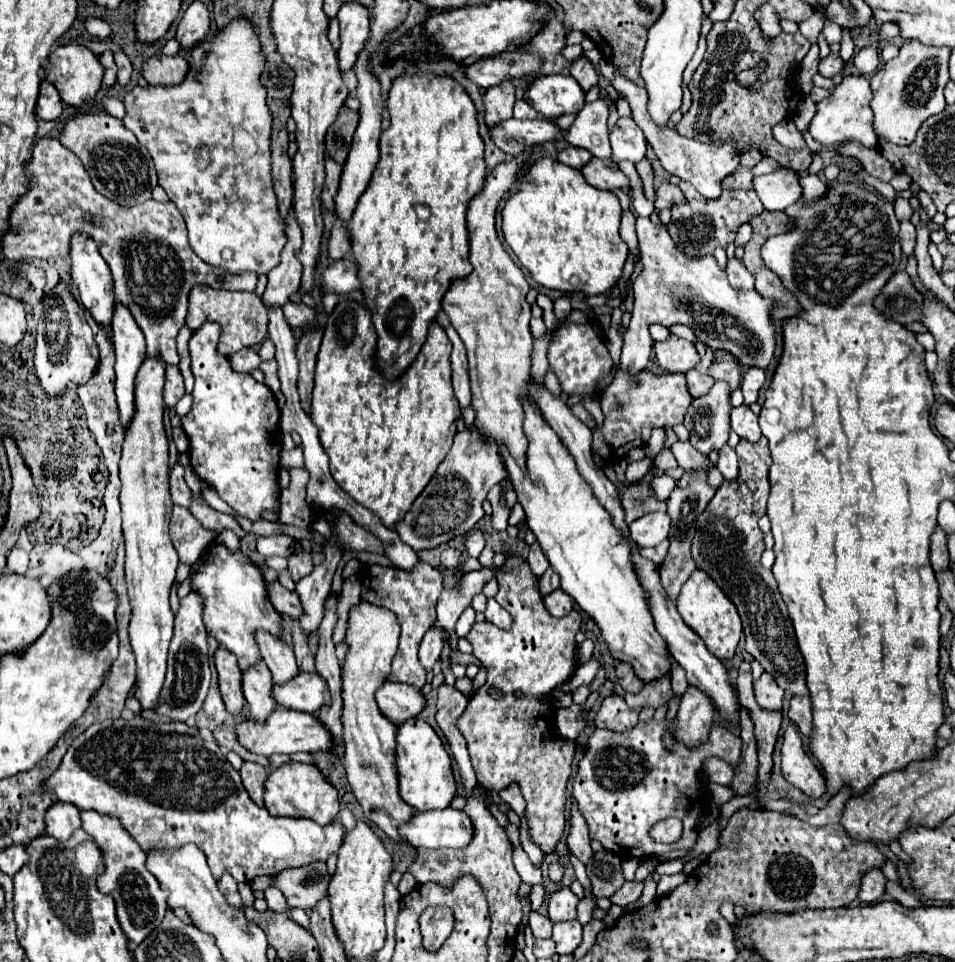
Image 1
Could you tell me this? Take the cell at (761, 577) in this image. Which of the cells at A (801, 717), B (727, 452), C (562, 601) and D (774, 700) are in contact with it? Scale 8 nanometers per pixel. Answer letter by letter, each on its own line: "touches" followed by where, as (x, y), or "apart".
A: touches (799, 694)
B: touches (737, 465)
C: apart
D: touches (776, 682)

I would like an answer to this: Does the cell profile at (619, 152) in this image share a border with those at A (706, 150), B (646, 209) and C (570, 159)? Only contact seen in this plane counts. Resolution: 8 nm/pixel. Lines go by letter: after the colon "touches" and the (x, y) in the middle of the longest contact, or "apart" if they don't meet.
A: touches (640, 128)
B: touches (626, 161)
C: apart

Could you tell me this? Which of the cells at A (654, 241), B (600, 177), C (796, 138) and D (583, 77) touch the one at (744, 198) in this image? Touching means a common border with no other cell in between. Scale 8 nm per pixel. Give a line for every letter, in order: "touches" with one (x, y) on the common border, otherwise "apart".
A: touches (682, 247)
B: apart
C: apart
D: apart

